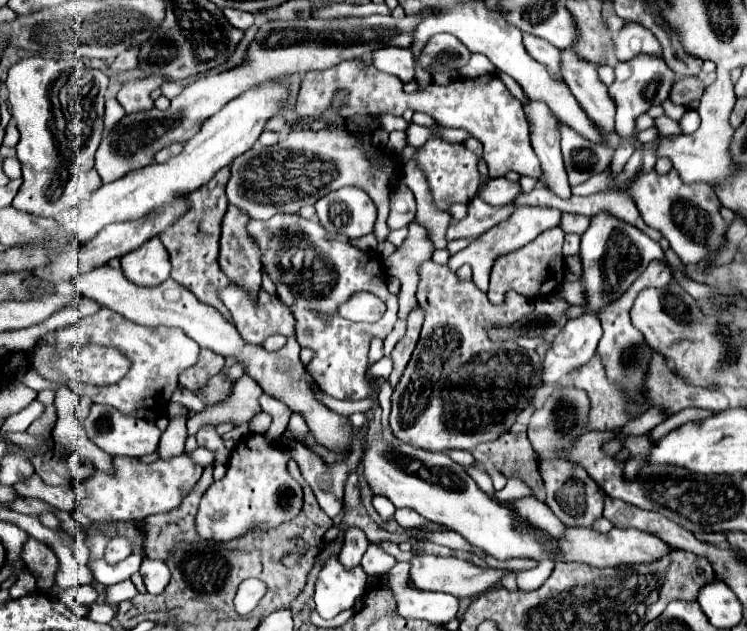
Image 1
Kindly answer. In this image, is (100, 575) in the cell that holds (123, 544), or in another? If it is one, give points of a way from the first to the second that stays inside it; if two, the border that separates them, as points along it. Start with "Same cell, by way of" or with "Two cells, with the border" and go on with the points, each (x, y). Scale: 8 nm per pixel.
Two cells, with the border (104, 558), (106, 561), (108, 561), (109, 564), (116, 564), (120, 561), (123, 561), (124, 559), (127, 559), (130, 555), (133, 554)

